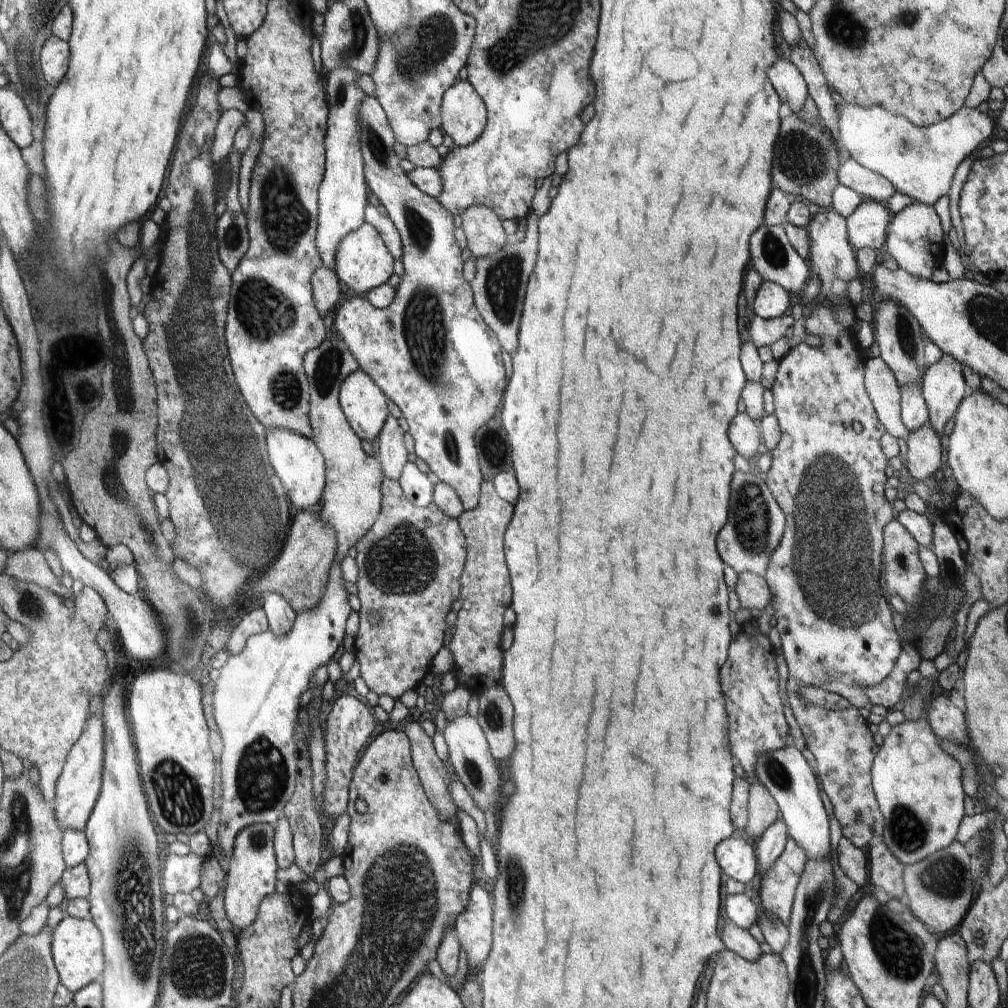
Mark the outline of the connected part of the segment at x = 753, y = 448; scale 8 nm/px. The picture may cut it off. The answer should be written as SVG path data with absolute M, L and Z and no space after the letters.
M747 413L738 414L732 420L732 426L728 430L728 438L736 452L747 460L752 458L758 451L761 441L761 428Z

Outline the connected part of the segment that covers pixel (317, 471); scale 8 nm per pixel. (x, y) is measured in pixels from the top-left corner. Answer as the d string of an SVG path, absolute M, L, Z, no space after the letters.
M281 429L268 430L267 454L270 465L287 491L287 498L296 512L308 511L321 500L325 488L325 461L310 439Z

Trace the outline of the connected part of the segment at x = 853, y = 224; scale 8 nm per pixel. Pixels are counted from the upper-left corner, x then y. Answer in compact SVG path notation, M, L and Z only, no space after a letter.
M864 199L847 219L847 236L854 249L870 248L878 252L886 241L887 227L891 222L890 214L884 204Z

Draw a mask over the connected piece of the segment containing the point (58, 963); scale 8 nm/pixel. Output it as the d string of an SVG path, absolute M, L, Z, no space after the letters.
M67 917L54 928L51 954L61 984L73 994L94 983L104 973L104 954L100 930L88 920Z

